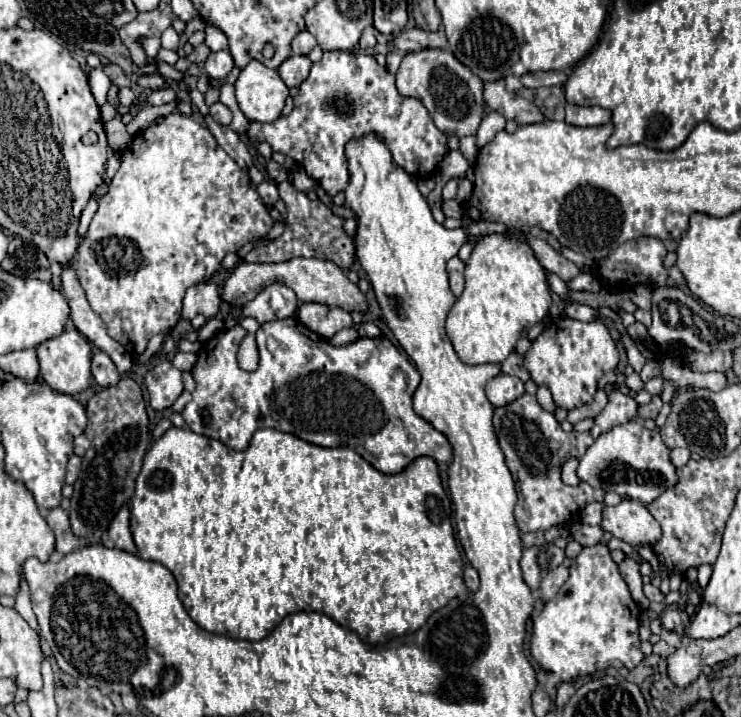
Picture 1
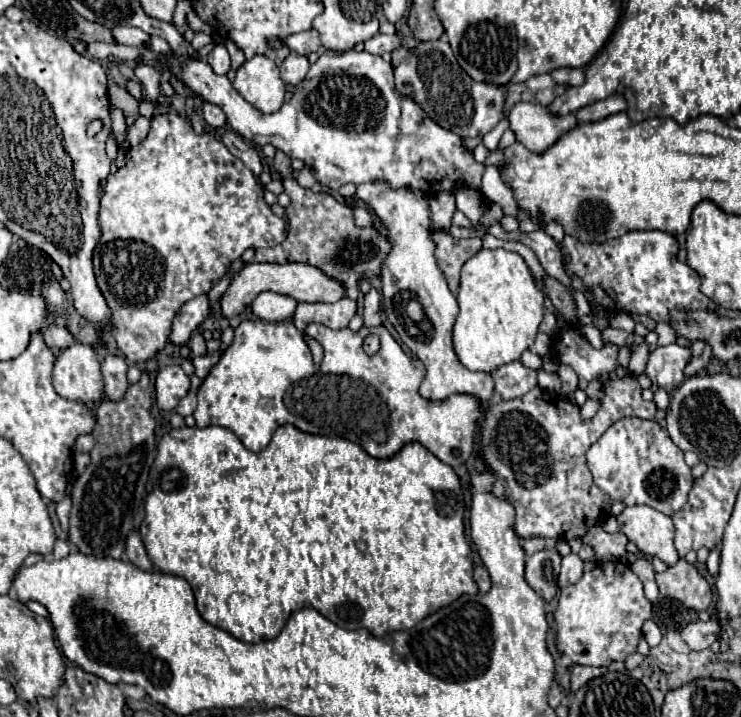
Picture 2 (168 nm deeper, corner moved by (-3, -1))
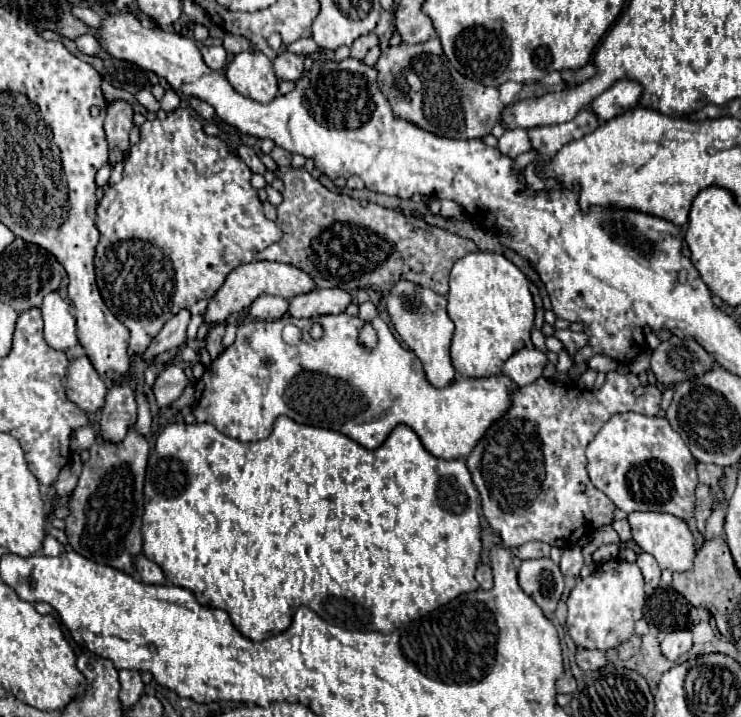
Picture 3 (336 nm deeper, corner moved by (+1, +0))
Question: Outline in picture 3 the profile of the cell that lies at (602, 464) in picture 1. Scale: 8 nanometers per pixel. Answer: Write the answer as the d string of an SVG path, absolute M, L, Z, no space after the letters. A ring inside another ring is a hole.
M619 413L613 415L595 439L587 445L587 471L591 483L603 491L619 509L625 513L631 511L663 511L675 517L685 519L693 536L698 532L696 520L693 519L693 505L695 505L695 487L697 487L697 473L695 461L689 453L687 445L673 433L667 419L647 417L639 413Z

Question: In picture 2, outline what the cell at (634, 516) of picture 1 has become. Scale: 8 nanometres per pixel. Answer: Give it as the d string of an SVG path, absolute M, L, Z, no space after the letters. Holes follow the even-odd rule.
M631 506L619 514L617 522L621 532L647 556L659 558L667 566L679 560L677 548L673 546L675 526L667 514L649 506Z

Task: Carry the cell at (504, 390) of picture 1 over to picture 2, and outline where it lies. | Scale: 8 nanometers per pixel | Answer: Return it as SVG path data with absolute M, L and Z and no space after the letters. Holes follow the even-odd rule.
M519 360L503 364L493 372L495 380L495 392L503 400L513 400L537 386L537 370L531 370L523 366Z

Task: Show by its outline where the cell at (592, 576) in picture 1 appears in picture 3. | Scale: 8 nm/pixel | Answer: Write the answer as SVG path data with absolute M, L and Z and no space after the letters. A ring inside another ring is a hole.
M611 559L599 565L589 577L579 579L567 597L567 621L565 629L571 635L577 649L609 651L633 637L637 619L643 615L645 587L641 571L635 563L623 559Z

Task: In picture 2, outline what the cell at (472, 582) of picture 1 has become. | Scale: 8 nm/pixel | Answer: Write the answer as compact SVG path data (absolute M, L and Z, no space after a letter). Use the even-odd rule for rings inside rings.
M477 566L477 568L475 568L475 582L477 582L481 594L487 594L487 592L489 592L489 588L491 588L491 578L489 578L489 572L487 572L485 566Z

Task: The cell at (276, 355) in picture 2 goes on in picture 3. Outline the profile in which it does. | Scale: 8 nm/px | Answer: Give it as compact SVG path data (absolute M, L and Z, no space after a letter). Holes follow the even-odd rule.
M347 313L341 315L321 315L315 319L293 319L283 317L277 321L247 321L237 327L237 337L231 347L223 349L221 355L211 361L205 369L203 377L195 383L195 403L193 415L197 423L211 423L227 437L239 441L261 441L267 439L273 431L273 423L277 417L285 415L297 423L323 427L331 431L339 431L349 439L357 441L365 449L377 449L385 443L389 433L397 425L411 427L423 447L439 459L465 459L489 425L509 409L511 385L507 377L459 377L453 385L445 389L435 389L425 381L423 365L419 357L403 349L399 341L393 337L387 323L379 317L371 321L373 329L377 331L379 343L373 351L365 351L357 343L357 333L363 329L365 321L359 317L349 317ZM319 323L323 327L321 339L311 339L309 329ZM285 325L297 325L301 329L301 343L289 345L283 341L281 333Z

